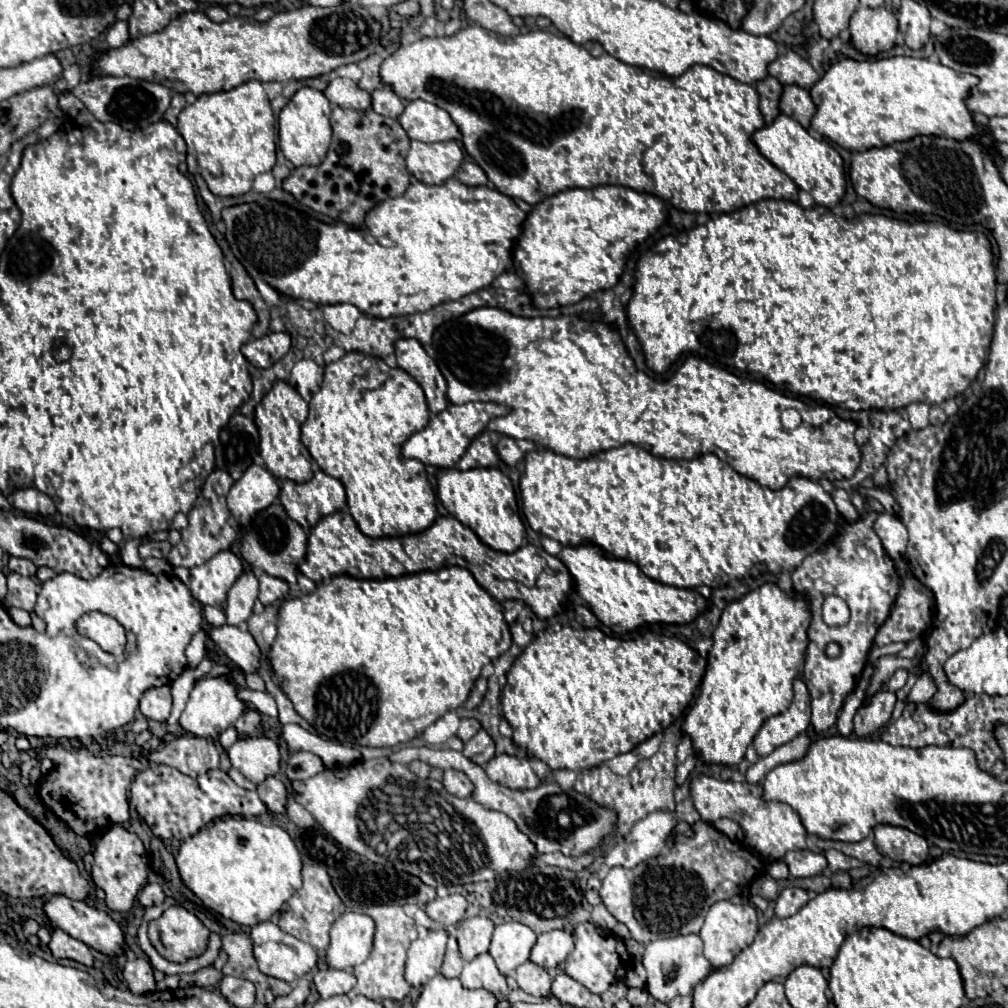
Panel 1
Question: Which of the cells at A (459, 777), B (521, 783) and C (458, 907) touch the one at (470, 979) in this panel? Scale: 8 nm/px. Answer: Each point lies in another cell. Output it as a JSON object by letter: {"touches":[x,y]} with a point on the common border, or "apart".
{"A":"apart","B":"apart","C":"apart"}

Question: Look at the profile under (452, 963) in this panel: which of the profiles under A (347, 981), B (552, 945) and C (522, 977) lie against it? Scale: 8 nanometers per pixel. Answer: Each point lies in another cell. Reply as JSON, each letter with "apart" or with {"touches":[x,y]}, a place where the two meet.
{"A":"apart","B":"apart","C":"apart"}

